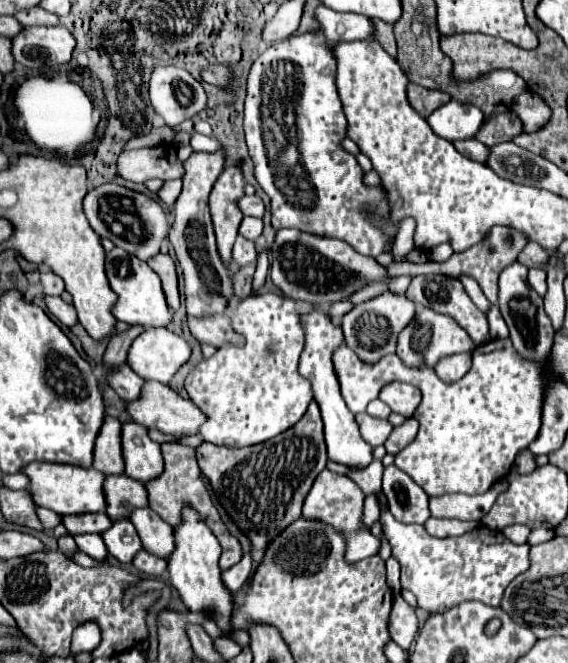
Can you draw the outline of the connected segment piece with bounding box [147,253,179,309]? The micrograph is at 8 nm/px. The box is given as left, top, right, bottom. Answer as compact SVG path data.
M155 255L147 261L155 273L159 273L163 281L163 291L167 295L167 303L171 303L171 309L179 309L179 287L177 287L177 267L175 261L169 255Z

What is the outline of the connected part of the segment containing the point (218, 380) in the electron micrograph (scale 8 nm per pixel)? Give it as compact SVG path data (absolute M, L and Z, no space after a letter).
M275 293L249 295L231 315L231 323L235 331L245 335L245 347L219 347L211 359L205 359L189 373L185 379L185 389L189 399L209 417L209 421L199 431L205 441L227 447L247 447L263 443L293 427L305 415L307 405L313 399L313 391L311 383L297 371L299 355L303 351L303 329L299 327L299 311L293 299Z

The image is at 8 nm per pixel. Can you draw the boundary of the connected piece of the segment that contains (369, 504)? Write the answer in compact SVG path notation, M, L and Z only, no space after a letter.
M367 495L365 497L365 509L363 509L363 513L365 513L363 521L369 523L369 527L371 527L373 521L379 519L379 503L377 503L377 497L375 495Z

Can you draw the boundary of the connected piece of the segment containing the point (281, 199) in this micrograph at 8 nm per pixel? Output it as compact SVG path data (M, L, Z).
M317 31L291 35L267 47L251 67L245 99L245 139L249 155L255 163L255 177L263 191L271 197L275 229L295 227L319 237L368 245L368 255L377 257L383 249L387 249L387 253L393 249L393 239L381 227L371 223L371 213L387 221L391 209L385 191L381 187L365 185L365 171L359 167L357 159L341 147L341 141L347 137L347 119L335 85L337 59L333 47L317 43L315 37Z

